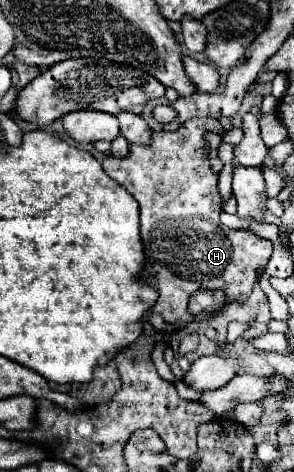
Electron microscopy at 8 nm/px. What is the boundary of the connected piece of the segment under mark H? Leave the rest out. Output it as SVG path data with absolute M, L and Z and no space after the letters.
M195 118L175 132L153 132L149 146L129 144L129 152L123 158L109 154L103 160L103 170L141 206L141 242L145 254L141 282L159 292L151 312L161 314L165 322L177 328L185 328L191 322L209 322L215 316L211 312L189 312L189 296L195 290L225 292L225 306L245 302L273 254L271 240L221 224L217 174L203 158L207 144L203 134L207 130L223 134L223 126L215 118Z

